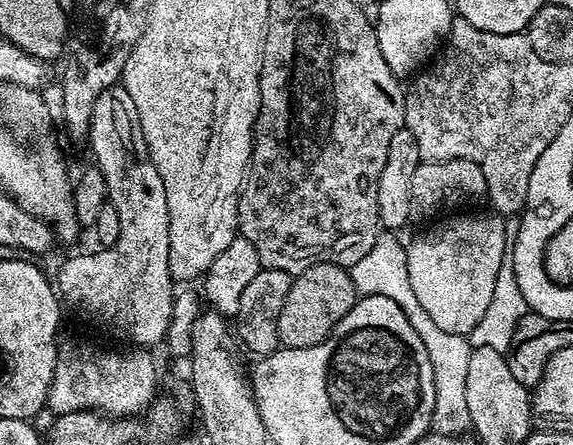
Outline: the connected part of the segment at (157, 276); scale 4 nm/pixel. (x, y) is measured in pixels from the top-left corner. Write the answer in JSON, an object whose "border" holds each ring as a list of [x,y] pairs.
{"border":[[[120,83],[112,84],[95,102],[95,110],[91,114],[87,145],[93,151],[95,165],[102,171],[106,183],[108,203],[115,206],[119,214],[119,238],[110,248],[98,247],[97,252],[80,260],[73,256],[61,264],[55,276],[55,287],[60,299],[66,305],[78,308],[113,328],[118,328],[123,335],[137,346],[153,346],[166,339],[169,323],[173,313],[173,297],[175,281],[169,269],[169,215],[167,214],[167,190],[163,190],[163,178],[159,178],[159,170],[155,170],[155,162],[151,162],[151,154],[147,150],[147,142],[143,138],[143,126],[139,126],[139,114],[135,111],[135,102],[131,94],[121,87]]]}

